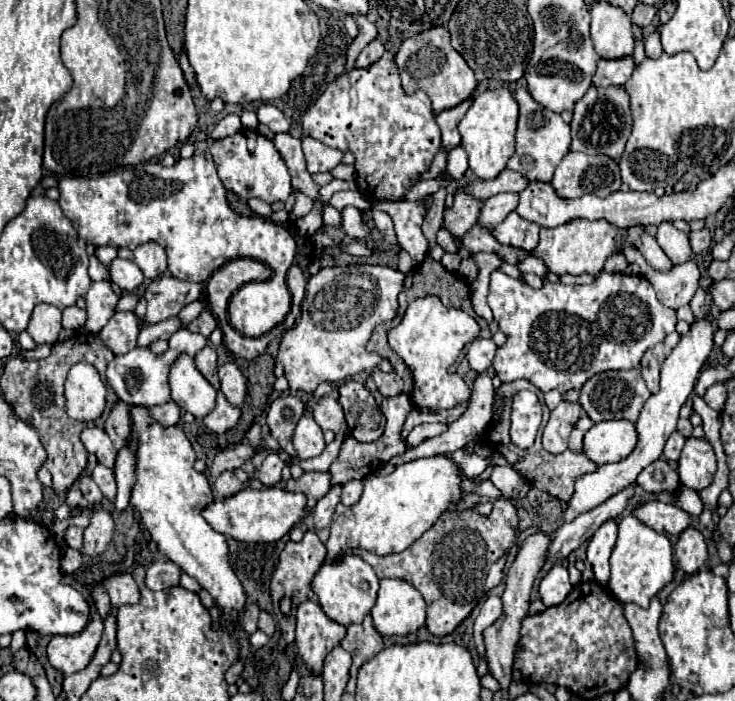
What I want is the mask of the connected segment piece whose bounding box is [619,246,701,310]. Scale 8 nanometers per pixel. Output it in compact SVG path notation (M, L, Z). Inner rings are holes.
M623 246L623 248L619 248L619 252L625 256L625 260L637 262L641 266L641 272L653 284L653 288L657 292L657 298L663 306L675 308L675 310L681 308L681 306L687 306L689 300L693 298L693 294L697 292L699 278L701 278L701 268L695 260L673 266L673 270L669 274L663 274L663 272L655 272L645 262L645 258L641 256L641 252L637 248Z

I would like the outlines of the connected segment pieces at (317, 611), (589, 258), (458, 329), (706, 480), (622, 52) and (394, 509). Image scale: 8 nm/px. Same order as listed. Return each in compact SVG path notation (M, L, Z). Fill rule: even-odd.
M301 602L297 606L297 652L313 674L321 672L323 658L331 652L331 648L339 646L345 638L347 628L327 618L317 602Z
M571 220L569 224L561 224L557 228L541 228L539 244L531 254L543 260L555 274L597 274L603 270L605 260L617 250L615 236L617 228L613 228L607 220Z
M437 296L415 300L407 308L401 324L389 330L391 348L405 360L405 364L413 372L413 378L417 380L411 398L421 412L439 412L471 398L471 388L465 386L461 376L451 376L449 366L459 358L463 346L475 340L477 336L477 320L463 310L443 306L443 302Z
M689 438L685 442L685 448L679 458L679 478L681 484L693 490L703 490L713 482L717 464L715 464L715 452L707 440Z
M595 2L591 6L591 40L599 58L631 56L635 42L629 16L609 2Z
M445 456L419 458L409 464L401 464L395 468L395 472L387 476L367 476L363 480L363 496L357 504L337 504L331 522L331 536L325 542L325 560L337 562L341 560L341 556L347 556L353 548L363 548L379 556L403 552L425 530L433 526L441 512L445 512L453 502L459 502L459 498L459 466L449 462Z

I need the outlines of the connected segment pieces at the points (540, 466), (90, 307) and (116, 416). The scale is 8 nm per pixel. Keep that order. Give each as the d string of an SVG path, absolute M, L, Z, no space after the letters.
M544 402L542 403L542 413L540 431L538 431L533 448L529 448L529 450L517 448L517 446L511 442L509 432L505 432L505 426L495 426L495 424L491 426L491 430L489 430L489 428L485 430L485 436L483 436L479 442L481 442L481 444L489 444L491 450L503 454L503 456L507 458L507 462L509 462L523 478L529 480L529 484L535 484L541 492L547 492L549 496L555 496L555 498L567 502L567 500L571 498L571 494L573 494L573 484L575 484L575 480L577 480L581 474L595 472L595 470L597 470L597 464L593 464L585 454L575 454L575 452L571 452L571 450L565 450L563 454L549 454L549 452L545 452L541 438L543 429L549 420L550 410Z
M93 282L85 300L87 300L85 330L99 334L99 330L115 314L115 306L117 306L119 296L111 290L109 282Z
M117 400L111 414L105 420L105 432L111 436L115 448L119 450L123 446L123 440L131 432L131 416L129 416L129 404L123 400Z

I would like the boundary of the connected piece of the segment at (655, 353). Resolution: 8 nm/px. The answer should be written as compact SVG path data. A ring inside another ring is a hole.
M673 332L663 342L659 342L657 346L653 346L651 350L645 352L645 356L641 360L641 374L643 374L643 380L645 380L645 384L647 384L651 394L659 392L659 370L661 370L661 364L665 360L665 356L677 346L679 338L681 336L677 332Z

